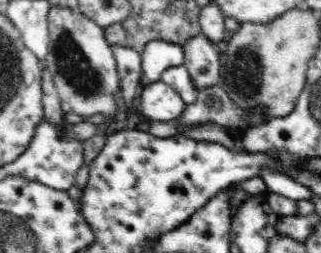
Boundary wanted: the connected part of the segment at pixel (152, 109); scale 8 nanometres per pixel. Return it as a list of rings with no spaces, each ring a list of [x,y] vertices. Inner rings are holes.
[[[162,81],[146,84],[139,105],[149,121],[159,122],[178,120],[187,107],[181,95]]]

